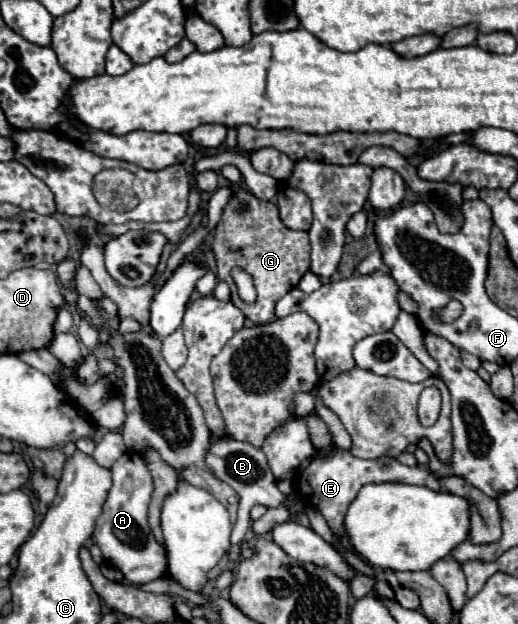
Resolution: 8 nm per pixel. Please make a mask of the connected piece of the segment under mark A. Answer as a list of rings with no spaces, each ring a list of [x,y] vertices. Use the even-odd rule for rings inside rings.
[[[124,453],[124,457],[120,457],[110,471],[112,489],[108,491],[100,517],[96,519],[92,539],[100,547],[104,559],[120,569],[132,585],[142,585],[162,577],[162,573],[166,571],[166,551],[156,543],[148,527],[148,505],[154,491],[152,477],[138,453]]]

